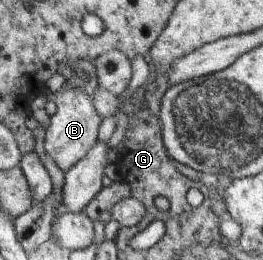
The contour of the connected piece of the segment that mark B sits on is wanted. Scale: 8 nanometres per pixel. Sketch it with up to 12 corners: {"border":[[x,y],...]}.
{"border":[[81,88],[51,96],[43,149],[65,173],[97,141],[100,116]]}

